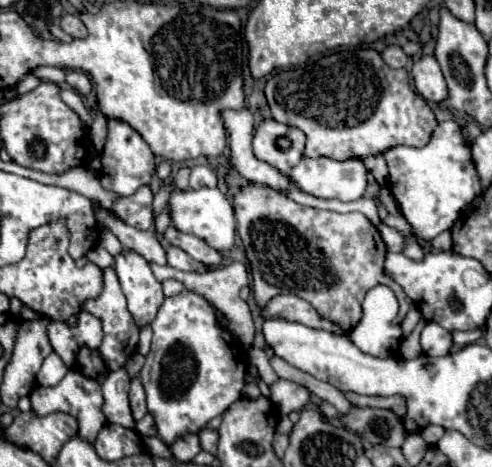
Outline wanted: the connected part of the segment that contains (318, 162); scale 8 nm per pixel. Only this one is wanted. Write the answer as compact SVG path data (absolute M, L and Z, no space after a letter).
M302 158L298 162L298 166L294 166L290 170L290 180L304 192L318 196L318 198L338 198L342 202L350 202L350 200L358 200L362 198L364 190L366 190L366 168L358 158L350 158L350 160L332 160L332 158Z

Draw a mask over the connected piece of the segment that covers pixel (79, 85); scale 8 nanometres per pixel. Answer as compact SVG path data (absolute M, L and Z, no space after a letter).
M66 72L66 82L80 94L88 94L92 88L90 80L82 72Z

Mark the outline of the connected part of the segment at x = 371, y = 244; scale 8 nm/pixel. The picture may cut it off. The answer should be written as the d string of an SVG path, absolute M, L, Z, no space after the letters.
M246 184L234 194L234 212L236 212L236 222L238 222L238 236L242 238L242 244L246 248L246 256L250 262L252 284L254 284L252 296L260 310L274 296L294 294L302 300L308 300L320 312L320 316L330 318L332 322L340 324L344 330L352 330L362 318L362 300L366 292L378 284L392 288L400 302L400 312L394 320L396 324L400 324L406 312L410 310L412 300L404 296L404 290L396 282L392 282L392 278L384 274L386 246L376 226L364 214L360 212L338 214L330 210L302 206L280 192L266 188L266 186L258 186L258 184Z

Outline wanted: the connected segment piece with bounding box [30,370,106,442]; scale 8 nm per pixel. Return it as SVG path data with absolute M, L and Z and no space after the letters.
M68 370L68 374L62 378L62 382L58 386L50 386L50 388L38 386L30 394L30 400L32 400L32 410L40 416L46 416L50 412L66 412L66 414L74 416L78 420L78 434L88 442L94 442L100 428L106 424L106 418L102 412L104 396L100 394L100 384L92 378L82 376L76 370Z

